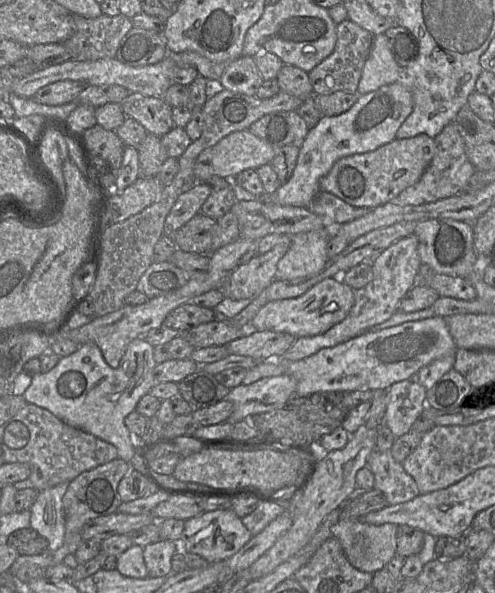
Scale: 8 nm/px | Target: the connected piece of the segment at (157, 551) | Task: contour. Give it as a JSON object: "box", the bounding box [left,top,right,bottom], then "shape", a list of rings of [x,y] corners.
{"box":[143,540,179,577],"shape":[[[160,540],[143,547],[148,577],[168,577],[172,573],[172,557],[179,549],[179,542],[170,540]]]}

